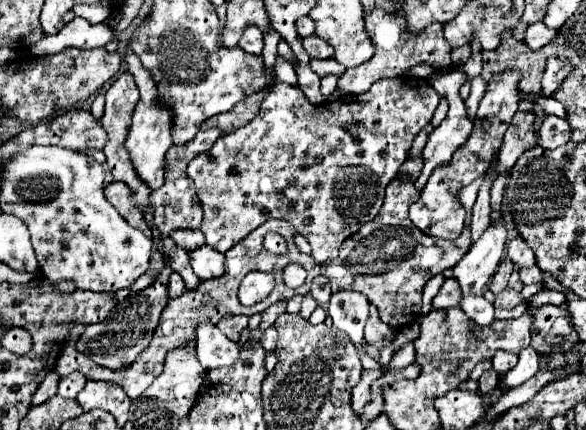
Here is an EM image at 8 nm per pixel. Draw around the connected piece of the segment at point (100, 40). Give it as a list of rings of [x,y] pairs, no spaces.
[[[74,18],[66,24],[58,34],[44,36],[36,46],[30,46],[30,54],[44,56],[44,54],[58,54],[66,48],[100,48],[112,40],[112,28],[106,24],[90,24],[84,18]]]

